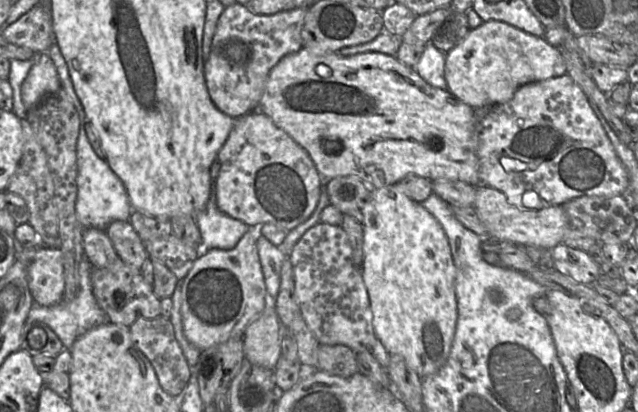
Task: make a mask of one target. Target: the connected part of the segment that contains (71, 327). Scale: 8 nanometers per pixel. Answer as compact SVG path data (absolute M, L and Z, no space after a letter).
M84 254L79 263L80 290L72 301L62 300L53 306L41 306L35 301L28 313L28 321L39 321L48 325L61 340L64 349L70 350L74 342L90 329L109 322L106 313L99 307L92 291L92 264Z

